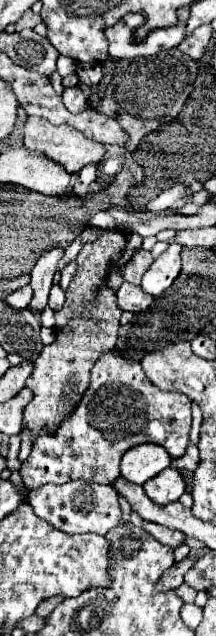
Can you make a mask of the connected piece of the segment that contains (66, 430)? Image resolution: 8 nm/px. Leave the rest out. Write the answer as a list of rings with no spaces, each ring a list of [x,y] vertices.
[[[115,351],[105,353],[99,361],[95,363],[91,371],[91,385],[85,391],[81,403],[73,411],[71,417],[61,423],[61,427],[55,431],[55,435],[41,433],[37,441],[33,443],[31,455],[23,461],[21,465],[21,477],[23,483],[29,489],[43,487],[47,483],[67,483],[75,479],[91,481],[91,483],[101,483],[101,485],[111,485],[113,479],[119,475],[119,461],[123,453],[135,445],[141,443],[157,443],[169,451],[173,459],[179,459],[185,455],[187,445],[189,445],[189,429],[191,429],[191,401],[183,393],[165,393],[157,389],[143,373],[141,365],[137,361],[129,361]]]

